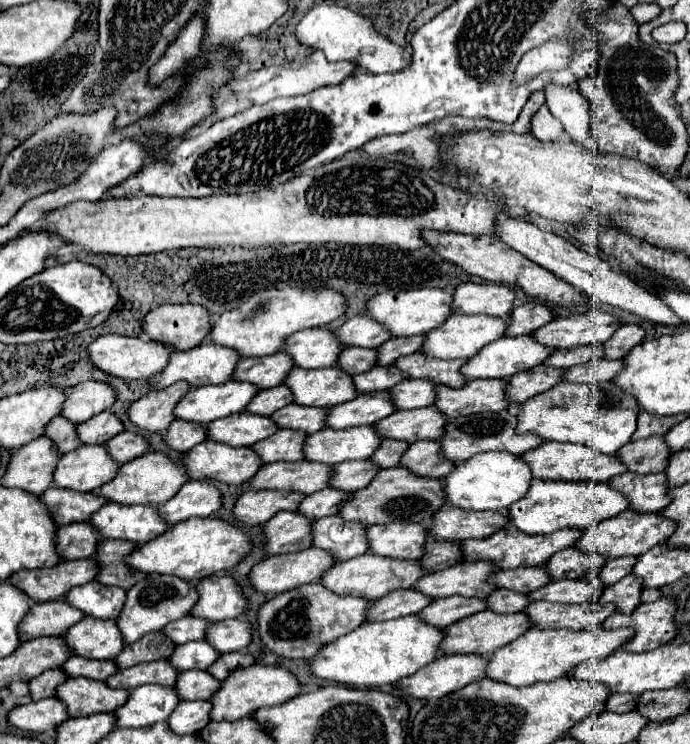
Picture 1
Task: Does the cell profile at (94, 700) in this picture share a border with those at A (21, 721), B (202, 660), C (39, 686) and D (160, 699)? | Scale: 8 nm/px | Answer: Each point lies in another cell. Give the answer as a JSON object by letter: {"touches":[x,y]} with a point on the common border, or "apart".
{"A":{"touches":[64,703]},"B":"apart","C":{"touches":[59,685]},"D":{"touches":[123,703]}}

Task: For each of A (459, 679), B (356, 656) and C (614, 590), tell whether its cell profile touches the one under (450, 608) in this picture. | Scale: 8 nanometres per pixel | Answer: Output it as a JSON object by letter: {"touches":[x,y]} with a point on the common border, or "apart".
{"A":"apart","B":{"touches":[430,623]},"C":"apart"}

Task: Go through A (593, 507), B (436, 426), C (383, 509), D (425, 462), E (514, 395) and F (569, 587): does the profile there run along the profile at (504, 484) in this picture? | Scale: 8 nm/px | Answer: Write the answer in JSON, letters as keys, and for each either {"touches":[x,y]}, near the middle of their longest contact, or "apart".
{"A":{"touches":[522,496]},"B":"apart","C":{"touches":[444,490]},"D":{"touches":[450,472]},"E":"apart","F":"apart"}

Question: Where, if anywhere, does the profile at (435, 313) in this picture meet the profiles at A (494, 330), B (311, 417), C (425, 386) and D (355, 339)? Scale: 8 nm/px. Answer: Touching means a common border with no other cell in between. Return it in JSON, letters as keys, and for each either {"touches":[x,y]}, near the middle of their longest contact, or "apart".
{"A":{"touches":[439,325]},"B":"apart","C":"apart","D":{"touches":[381,323]}}

